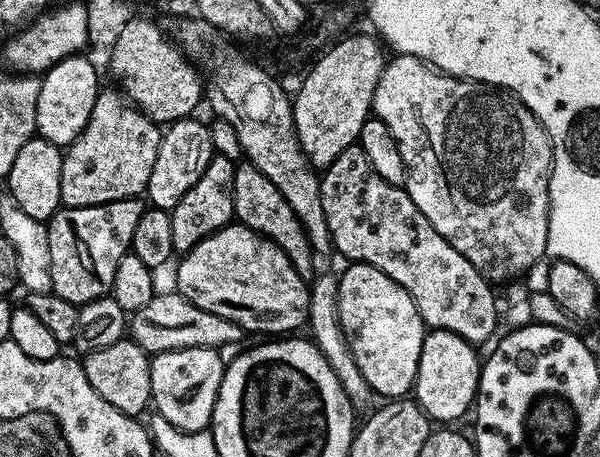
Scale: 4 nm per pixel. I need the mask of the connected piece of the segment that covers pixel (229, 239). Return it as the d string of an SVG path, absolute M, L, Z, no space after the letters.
M229 225L206 237L194 249L183 252L180 264L176 267L175 290L190 300L198 309L206 309L206 313L218 313L218 317L226 317L226 321L236 323L245 332L265 331L268 337L284 337L296 333L305 326L308 318L309 284L296 272L296 267L282 253L278 244L272 243L251 231L247 225Z

